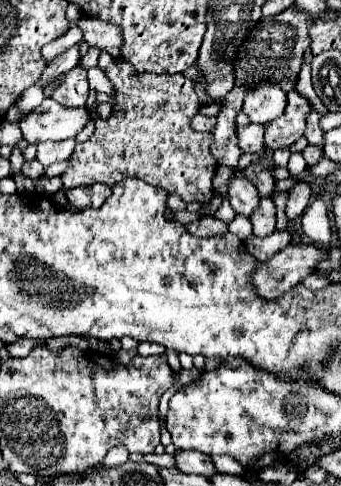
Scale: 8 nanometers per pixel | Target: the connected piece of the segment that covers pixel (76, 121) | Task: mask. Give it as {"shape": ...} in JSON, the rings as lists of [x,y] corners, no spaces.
{"shape":[[[65,73],[59,75],[44,89],[44,100],[35,111],[31,111],[25,119],[19,121],[19,129],[23,139],[33,143],[43,141],[65,141],[73,139],[89,121],[89,113],[85,107],[71,109],[55,103],[51,97],[55,90],[65,79]]]}

